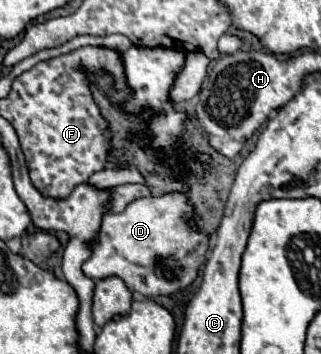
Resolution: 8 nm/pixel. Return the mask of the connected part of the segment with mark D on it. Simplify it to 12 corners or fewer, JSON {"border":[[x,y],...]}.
{"border":[[188,193],[106,213],[82,269],[144,297],[196,281],[210,235]]}

